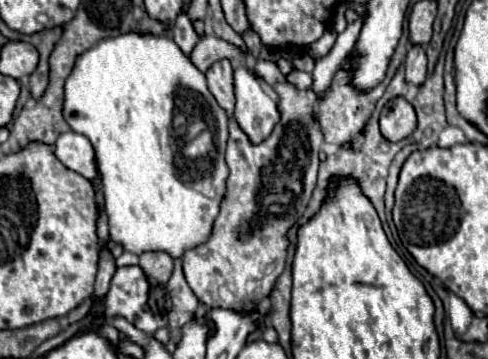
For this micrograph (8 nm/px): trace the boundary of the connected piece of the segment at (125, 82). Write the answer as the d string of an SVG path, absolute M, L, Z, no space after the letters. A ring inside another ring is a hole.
M126 33L114 39L102 39L96 47L78 57L72 75L66 81L64 99L64 117L68 125L76 133L86 135L94 145L102 173L102 189L106 195L110 237L114 243L136 255L146 251L162 251L172 259L178 259L184 255L184 251L208 241L214 219L220 211L220 201L226 193L228 167L224 163L224 151L228 141L228 115L208 91L204 73L190 63L190 59L170 37ZM176 109L212 109L212 135L216 135L216 167L212 167L212 185L216 191L214 199L208 199L200 191L188 191L188 187L180 183L180 175L176 175L176 165L172 163L172 121Z

